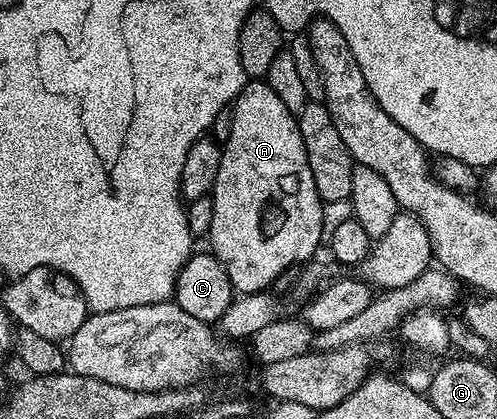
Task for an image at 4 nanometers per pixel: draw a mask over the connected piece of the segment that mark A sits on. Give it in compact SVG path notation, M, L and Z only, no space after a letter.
M253 78L248 82L242 83L241 92L237 96L236 100L233 101L232 105L233 110L233 121L231 122L231 138L227 138L223 141L223 147L221 149L221 161L219 162L219 178L215 178L215 186L213 187L213 191L211 193L213 197L213 213L211 214L211 230L209 231L207 237L207 243L210 244L208 247L211 249L212 255L217 257L218 262L223 266L223 270L227 270L227 278L231 278L231 286L233 287L234 293L237 294L248 294L250 292L263 292L266 291L270 286L269 284L273 284L277 279L280 278L281 275L284 274L288 268L293 268L296 264L304 265L306 262L304 260L309 260L313 255L317 252L317 247L322 247L323 244L323 201L319 198L319 190L315 190L315 178L311 178L311 166L307 162L307 150L303 146L303 134L299 134L299 126L297 125L297 117L291 110L287 110L287 106L283 106L282 100L279 99L278 96L275 95L275 90L271 90L271 86L266 84L264 79L261 78Z

